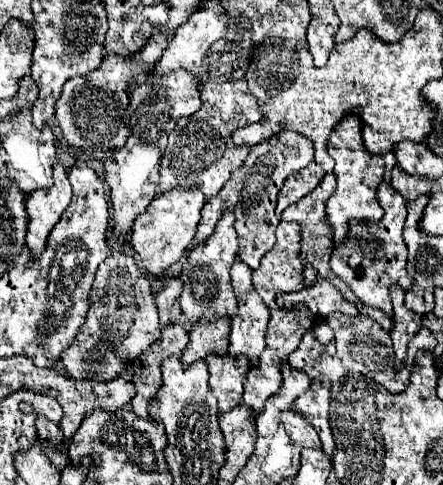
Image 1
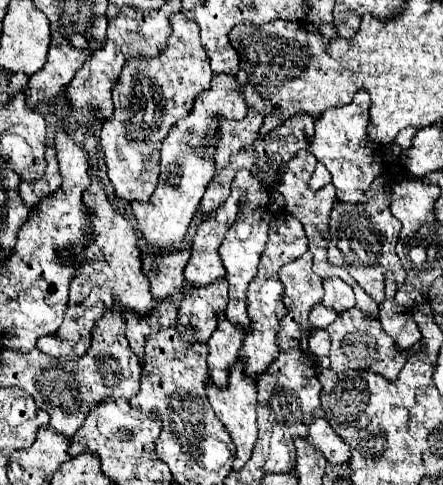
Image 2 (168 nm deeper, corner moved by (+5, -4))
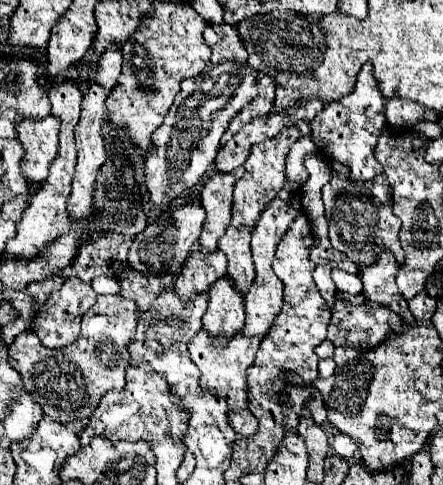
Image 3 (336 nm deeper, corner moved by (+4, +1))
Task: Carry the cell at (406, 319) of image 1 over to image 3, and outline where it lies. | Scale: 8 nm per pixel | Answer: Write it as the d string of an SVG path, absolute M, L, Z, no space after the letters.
M381 251L377 255L377 261L369 267L361 269L361 279L363 279L363 295L367 295L367 299L391 307L395 313L401 315L401 319L411 325L415 323L415 317L411 315L409 307L407 307L407 299L403 299L403 295L397 289L395 283L395 275L397 275L399 263L395 261L395 255L391 251Z

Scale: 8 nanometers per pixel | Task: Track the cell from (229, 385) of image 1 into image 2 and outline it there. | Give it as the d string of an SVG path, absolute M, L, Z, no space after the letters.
M222 316L214 336L208 340L208 368L212 382L218 388L228 386L228 374L238 360L238 350L246 338L244 334L246 332L242 332L242 328L234 328L234 324Z

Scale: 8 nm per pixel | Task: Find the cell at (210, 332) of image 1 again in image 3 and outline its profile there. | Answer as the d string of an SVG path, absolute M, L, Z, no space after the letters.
M193 251L183 263L183 271L175 281L179 299L193 299L197 293L207 293L211 283L227 273L227 257L223 251Z

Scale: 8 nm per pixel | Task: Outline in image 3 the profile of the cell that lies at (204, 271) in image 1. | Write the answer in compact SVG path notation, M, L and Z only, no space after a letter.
M243 166L227 175L215 175L207 179L201 191L201 203L207 213L207 221L201 233L201 247L203 251L215 251L217 241L223 237L227 223L231 221L231 197L233 185L245 174Z

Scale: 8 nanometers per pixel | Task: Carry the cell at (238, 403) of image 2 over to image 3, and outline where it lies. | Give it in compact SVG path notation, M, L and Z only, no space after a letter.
M201 329L189 341L191 361L201 369L199 385L209 393L223 397L231 409L247 409L247 367L251 367L251 363L255 361L255 351L259 349L259 343L261 337L245 337L241 333L233 339L209 339L207 331Z

